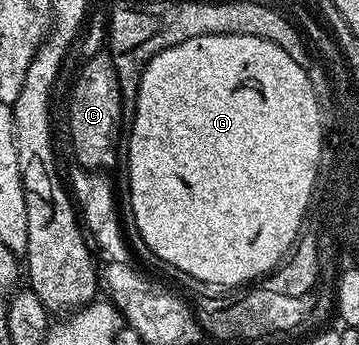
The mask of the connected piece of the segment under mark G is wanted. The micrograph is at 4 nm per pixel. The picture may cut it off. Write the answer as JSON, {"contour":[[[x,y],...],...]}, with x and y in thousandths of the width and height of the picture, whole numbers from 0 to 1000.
{"contour":[[[546,104],[535,116],[513,116],[513,128],[490,128],[448,145],[423,174],[407,180],[396,200],[396,217],[384,235],[384,275],[379,278],[379,313],[368,333],[373,357],[362,365],[362,414],[351,423],[351,516],[362,525],[362,623],[359,629],[379,649],[390,684],[401,684],[407,713],[429,713],[451,748],[474,748],[474,759],[496,759],[507,783],[529,783],[529,794],[552,794],[552,806],[585,806],[585,817],[663,814],[663,806],[685,806],[696,817],[702,800],[749,794],[780,759],[780,739],[791,733],[791,719],[825,696],[825,672],[838,658],[838,638],[850,629],[850,606],[858,603],[852,565],[864,565],[864,516],[875,516],[875,458],[886,458],[886,330],[875,330],[875,284],[858,281],[858,255],[844,220],[855,217],[855,194],[825,186],[791,139],[780,139],[766,122],[724,116],[713,104]]]}

